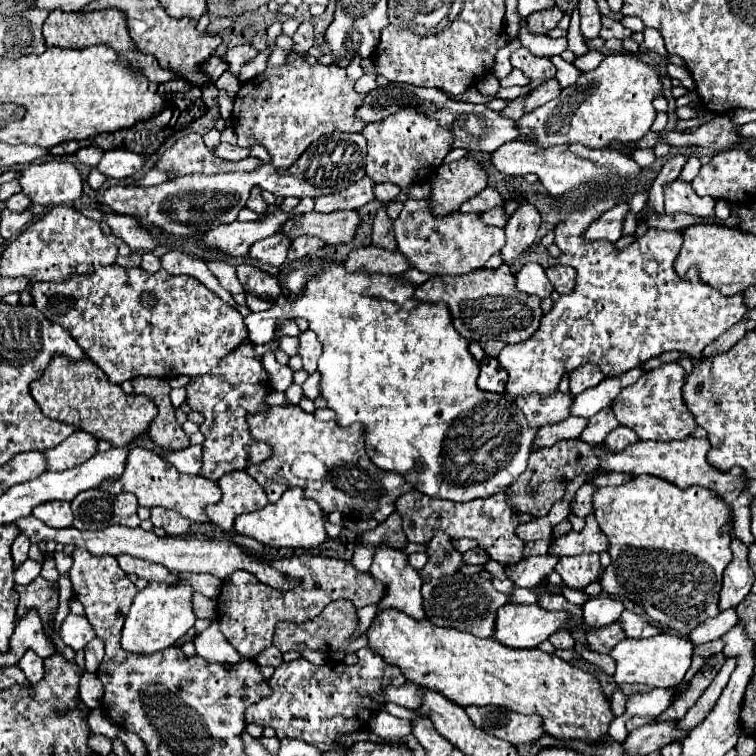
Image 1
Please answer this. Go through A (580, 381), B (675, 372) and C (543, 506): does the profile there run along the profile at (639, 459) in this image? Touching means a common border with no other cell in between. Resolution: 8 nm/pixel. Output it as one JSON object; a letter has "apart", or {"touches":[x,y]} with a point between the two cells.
{"A":"apart","B":{"touches":[663,440]},"C":{"touches":[595,453]}}

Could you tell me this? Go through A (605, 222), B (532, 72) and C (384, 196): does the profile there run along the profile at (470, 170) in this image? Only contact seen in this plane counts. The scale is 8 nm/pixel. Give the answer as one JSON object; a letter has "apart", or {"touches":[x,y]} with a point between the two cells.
{"A":"apart","B":"apart","C":"apart"}

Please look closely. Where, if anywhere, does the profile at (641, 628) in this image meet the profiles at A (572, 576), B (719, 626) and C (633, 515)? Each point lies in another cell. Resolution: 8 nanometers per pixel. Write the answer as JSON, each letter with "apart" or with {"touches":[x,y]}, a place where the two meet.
{"A":"apart","B":"apart","C":{"touches":[652,622]}}

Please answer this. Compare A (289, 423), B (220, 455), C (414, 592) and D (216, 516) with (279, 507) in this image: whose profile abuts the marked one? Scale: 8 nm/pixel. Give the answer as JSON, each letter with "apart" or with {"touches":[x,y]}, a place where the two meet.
{"A":{"touches":[303,494]},"B":"apart","C":"apart","D":{"touches":[246,512]}}

